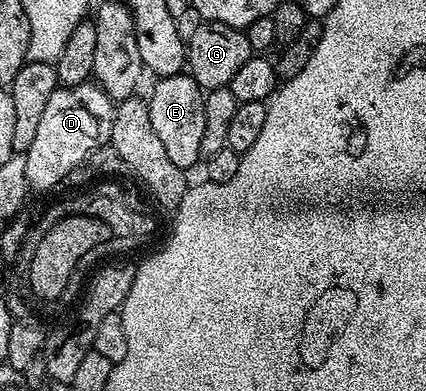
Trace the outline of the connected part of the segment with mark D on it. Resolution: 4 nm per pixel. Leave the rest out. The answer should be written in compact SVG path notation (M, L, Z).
M96 82L79 83L73 87L57 86L42 113L30 149L23 152L29 188L33 192L48 191L60 182L63 184L76 165L81 165L92 151L111 140L115 116L114 101Z

